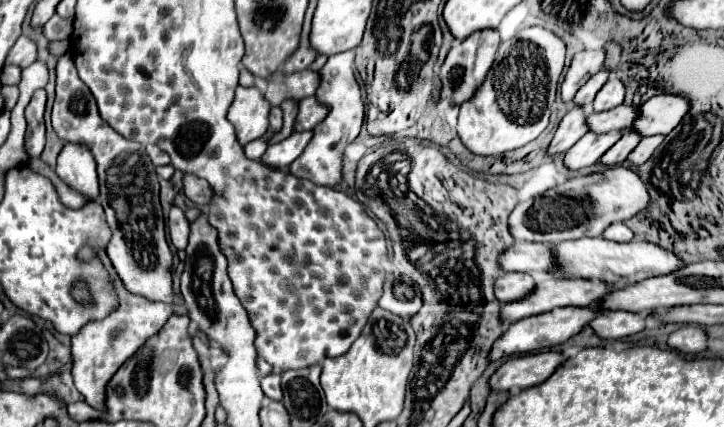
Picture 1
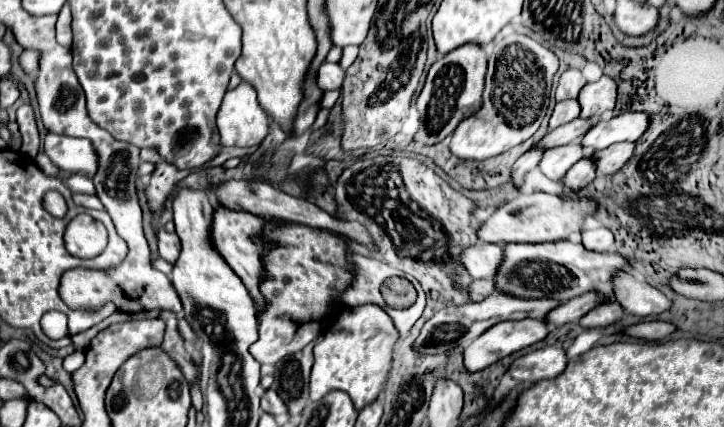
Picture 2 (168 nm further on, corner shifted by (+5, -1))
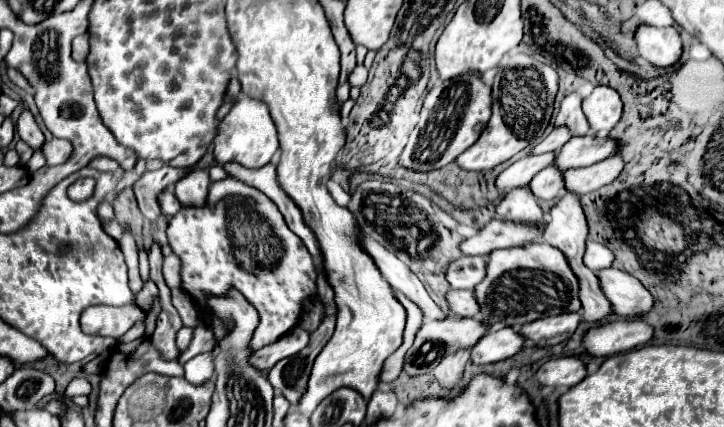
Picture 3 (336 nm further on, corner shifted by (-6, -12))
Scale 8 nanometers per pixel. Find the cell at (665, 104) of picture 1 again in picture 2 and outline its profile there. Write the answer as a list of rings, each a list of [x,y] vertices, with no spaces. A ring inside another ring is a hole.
[[[629,111],[609,121],[599,121],[581,137],[581,147],[599,151],[599,149],[607,149],[613,143],[637,141],[637,137],[645,133],[647,123],[649,123],[649,117],[639,111],[637,113]]]

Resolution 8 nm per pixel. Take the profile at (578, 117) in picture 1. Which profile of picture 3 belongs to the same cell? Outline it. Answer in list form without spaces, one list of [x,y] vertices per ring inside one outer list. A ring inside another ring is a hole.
[[[528,186],[524,188],[512,188],[504,200],[496,206],[498,218],[508,218],[516,222],[534,222],[540,224],[544,220],[544,212],[540,210],[536,196],[528,192]]]

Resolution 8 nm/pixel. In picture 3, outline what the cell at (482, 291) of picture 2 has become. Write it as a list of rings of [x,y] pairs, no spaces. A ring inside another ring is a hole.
[[[450,290],[448,306],[456,316],[462,316],[462,318],[476,316],[480,312],[480,304],[476,304],[476,296],[472,290]]]

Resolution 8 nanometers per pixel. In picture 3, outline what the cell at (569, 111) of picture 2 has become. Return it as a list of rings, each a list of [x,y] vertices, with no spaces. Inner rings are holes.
[[[554,128],[530,154],[556,152],[556,148],[562,148],[570,138],[572,138],[572,132],[568,132],[568,128]]]

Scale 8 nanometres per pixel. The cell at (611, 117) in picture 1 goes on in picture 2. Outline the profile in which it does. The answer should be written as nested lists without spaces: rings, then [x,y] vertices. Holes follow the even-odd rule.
[[[577,117],[577,119],[571,121],[569,125],[563,125],[563,127],[557,127],[557,129],[553,129],[553,131],[549,131],[549,133],[547,133],[541,141],[537,141],[533,147],[551,149],[551,147],[575,143],[577,137],[581,137],[581,133],[585,133],[585,129],[589,129],[589,125],[593,125],[593,121],[585,121],[585,119]]]

